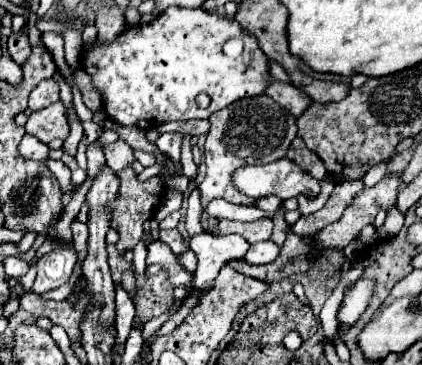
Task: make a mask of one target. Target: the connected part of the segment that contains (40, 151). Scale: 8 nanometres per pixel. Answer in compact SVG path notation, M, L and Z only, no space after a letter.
M26 134L18 146L20 154L24 158L30 158L30 160L38 160L38 162L46 162L48 160L48 152L50 148L42 142L36 142L36 138L32 138L30 134Z

